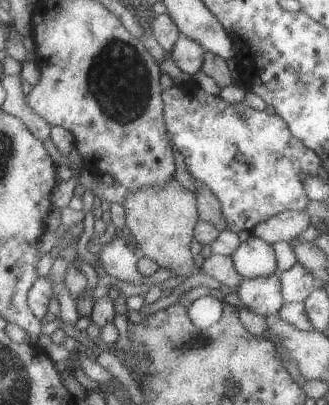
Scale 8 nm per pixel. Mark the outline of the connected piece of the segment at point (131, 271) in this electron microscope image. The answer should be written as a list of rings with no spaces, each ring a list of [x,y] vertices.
[[[115,238],[101,252],[100,263],[105,272],[115,279],[140,286],[145,284],[144,274],[138,268],[140,258],[136,256],[129,239]]]

